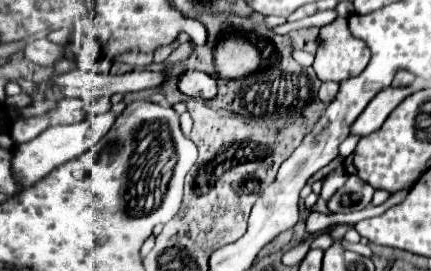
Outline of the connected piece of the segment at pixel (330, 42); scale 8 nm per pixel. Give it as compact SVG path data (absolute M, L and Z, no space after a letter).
M336 18L332 24L320 28L320 46L314 60L314 72L322 82L328 82L328 80L342 82L346 78L358 76L368 66L368 62L370 62L370 50L362 40L350 36L346 18Z

